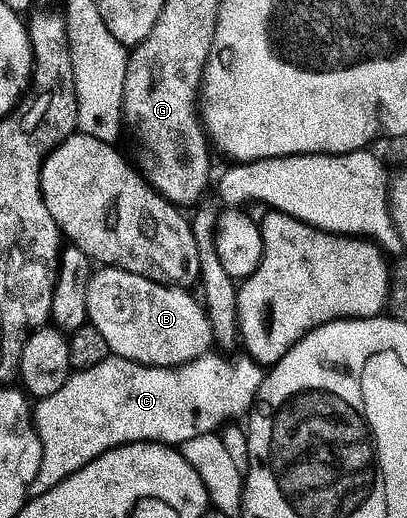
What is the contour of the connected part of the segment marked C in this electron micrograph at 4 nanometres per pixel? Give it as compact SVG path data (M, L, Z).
M109 357L97 367L73 374L58 393L35 404L34 422L44 456L40 472L30 484L31 494L50 493L62 480L113 447L131 443L183 445L199 435L219 432L219 427L235 415L243 416L253 406L257 384L248 383L247 373L235 371L227 358L214 358L180 367L144 367Z

